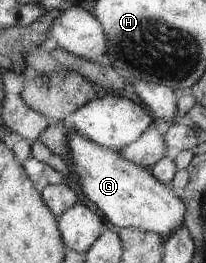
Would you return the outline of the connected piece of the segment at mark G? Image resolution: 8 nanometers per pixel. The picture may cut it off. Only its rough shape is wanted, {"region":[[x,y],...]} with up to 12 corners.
{"region":[[68,129],[71,171],[114,226],[185,225],[171,184]]}

